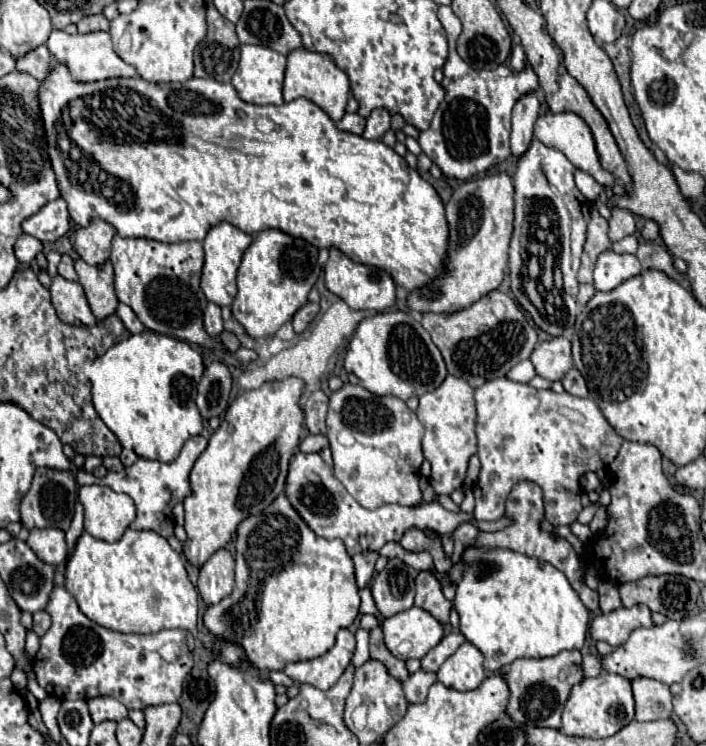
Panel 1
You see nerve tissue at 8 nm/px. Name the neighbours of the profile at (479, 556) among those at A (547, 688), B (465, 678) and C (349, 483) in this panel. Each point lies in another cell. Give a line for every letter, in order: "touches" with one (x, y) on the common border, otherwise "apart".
A: touches (537, 658)
B: touches (480, 652)
C: apart

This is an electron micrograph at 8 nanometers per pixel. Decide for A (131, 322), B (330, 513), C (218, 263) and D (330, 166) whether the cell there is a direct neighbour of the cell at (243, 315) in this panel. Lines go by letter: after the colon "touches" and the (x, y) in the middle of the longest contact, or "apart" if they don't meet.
A: apart
B: apart
C: touches (238, 269)
D: touches (290, 236)

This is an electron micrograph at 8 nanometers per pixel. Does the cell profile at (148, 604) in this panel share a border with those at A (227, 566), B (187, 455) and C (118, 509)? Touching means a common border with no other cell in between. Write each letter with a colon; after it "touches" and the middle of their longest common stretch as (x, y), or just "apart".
A: touches (197, 593)
B: touches (149, 530)
C: touches (106, 540)

